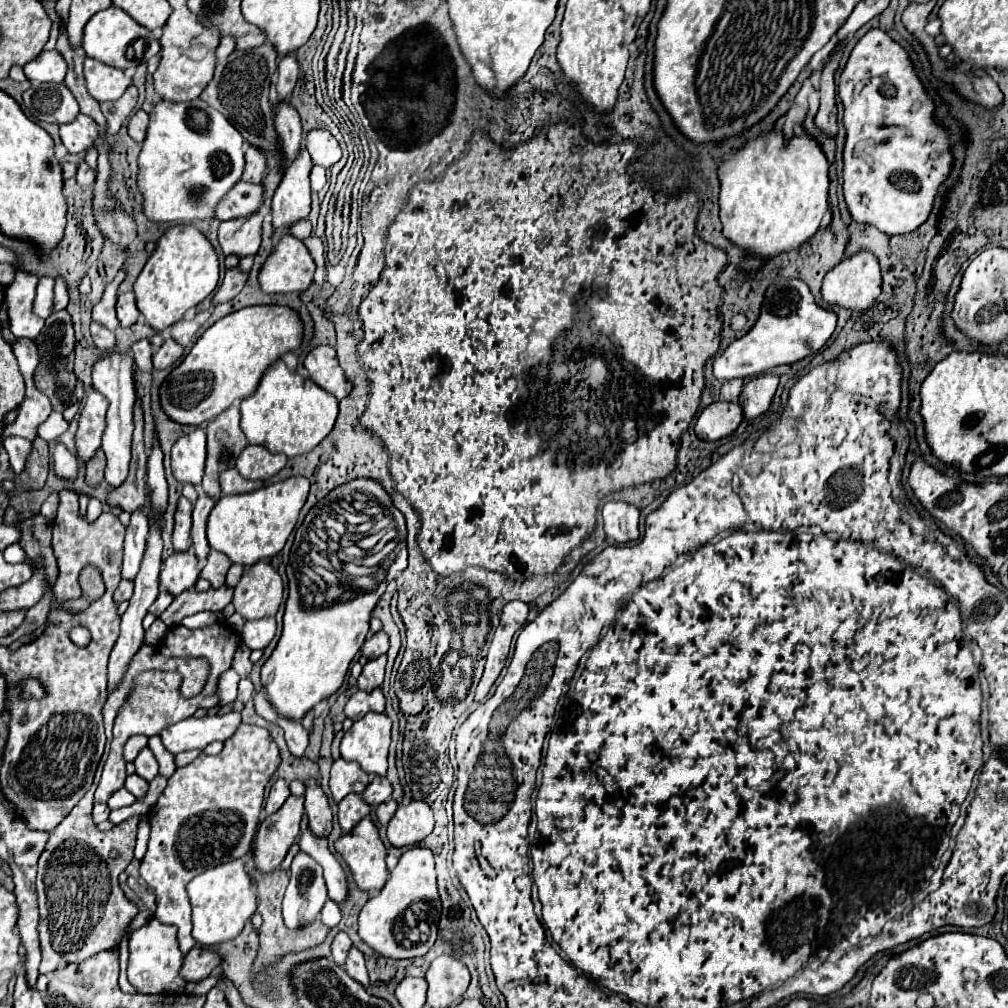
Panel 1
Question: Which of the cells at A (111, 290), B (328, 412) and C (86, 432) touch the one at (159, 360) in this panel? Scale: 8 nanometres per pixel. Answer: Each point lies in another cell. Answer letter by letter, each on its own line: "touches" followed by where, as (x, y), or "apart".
A: apart
B: apart
C: apart

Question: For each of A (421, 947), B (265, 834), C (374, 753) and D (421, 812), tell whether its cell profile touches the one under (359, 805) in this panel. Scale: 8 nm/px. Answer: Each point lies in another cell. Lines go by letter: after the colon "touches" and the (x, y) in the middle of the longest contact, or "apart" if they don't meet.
A: apart
B: apart
C: apart
D: apart

